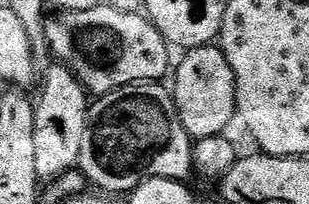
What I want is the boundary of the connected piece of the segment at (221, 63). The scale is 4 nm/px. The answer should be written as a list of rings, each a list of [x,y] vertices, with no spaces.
[[[218,46],[193,47],[186,52],[183,60],[178,60],[174,68],[175,87],[173,94],[175,104],[181,117],[181,125],[185,125],[187,134],[192,140],[224,134],[236,118],[235,109],[235,74]]]

